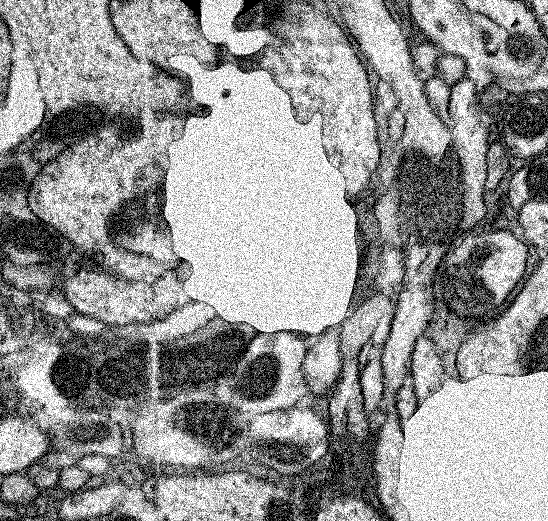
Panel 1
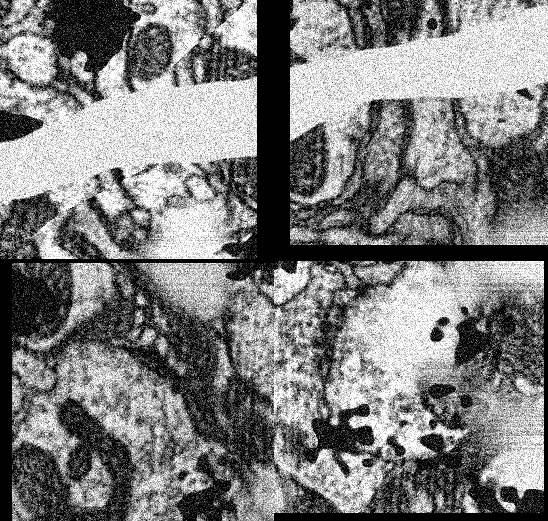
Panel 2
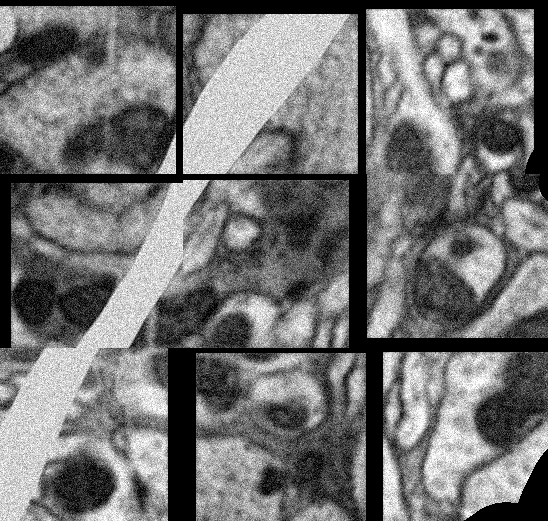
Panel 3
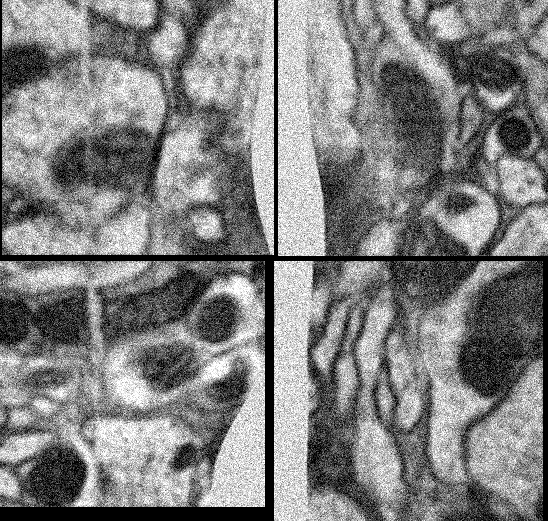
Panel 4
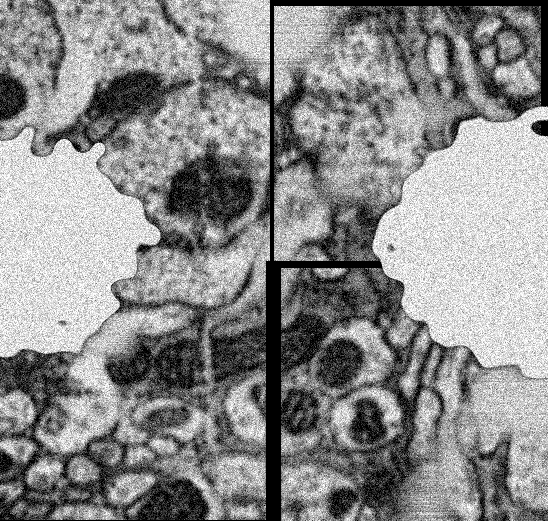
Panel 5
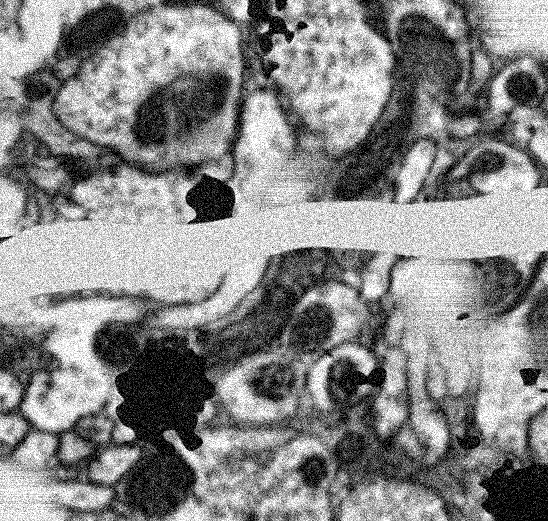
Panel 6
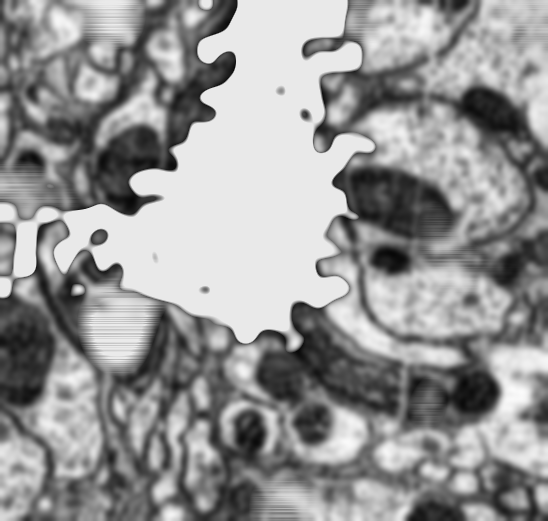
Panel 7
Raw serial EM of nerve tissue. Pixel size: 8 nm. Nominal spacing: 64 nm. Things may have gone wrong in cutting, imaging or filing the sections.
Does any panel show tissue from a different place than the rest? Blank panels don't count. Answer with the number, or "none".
2

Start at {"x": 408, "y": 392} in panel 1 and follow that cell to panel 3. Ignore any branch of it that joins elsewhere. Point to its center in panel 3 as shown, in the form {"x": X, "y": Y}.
{"x": 392, "y": 414}

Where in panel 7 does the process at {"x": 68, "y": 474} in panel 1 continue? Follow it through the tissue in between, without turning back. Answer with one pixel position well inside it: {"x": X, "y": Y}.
{"x": 466, "y": 484}

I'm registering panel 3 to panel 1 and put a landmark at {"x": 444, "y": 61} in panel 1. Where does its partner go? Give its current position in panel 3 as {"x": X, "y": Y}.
{"x": 441, "y": 42}

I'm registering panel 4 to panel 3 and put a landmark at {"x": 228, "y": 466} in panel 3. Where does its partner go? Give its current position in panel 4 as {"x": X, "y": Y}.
{"x": 151, "y": 444}

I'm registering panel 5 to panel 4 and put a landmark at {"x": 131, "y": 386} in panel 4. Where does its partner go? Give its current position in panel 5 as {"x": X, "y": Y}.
{"x": 246, "y": 424}

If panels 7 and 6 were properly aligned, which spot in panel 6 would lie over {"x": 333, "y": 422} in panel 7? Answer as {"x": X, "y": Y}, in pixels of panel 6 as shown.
{"x": 263, "y": 379}

